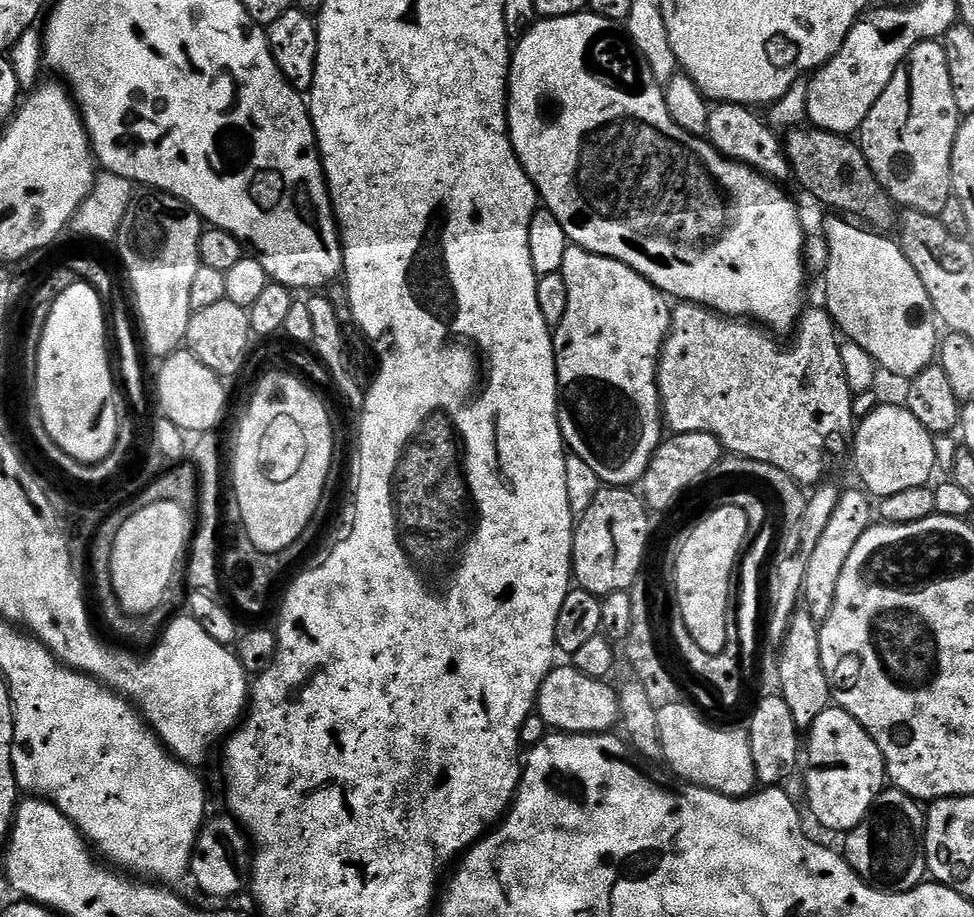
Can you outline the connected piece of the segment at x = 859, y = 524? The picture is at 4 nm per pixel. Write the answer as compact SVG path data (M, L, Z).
M841 491L826 530L823 531L818 546L811 555L810 564L806 568L802 604L818 622L827 618L834 606L834 594L838 592L838 578L842 574L842 566L846 566L846 558L850 558L850 550L858 546L858 538L862 538L865 530L874 523L874 504L871 502L873 503L863 491Z

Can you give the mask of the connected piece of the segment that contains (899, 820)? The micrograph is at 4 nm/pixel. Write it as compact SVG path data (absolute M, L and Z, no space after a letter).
M892 786L881 792L872 809L858 822L842 847L842 855L852 871L860 875L865 884L881 892L909 892L925 883L929 875L924 853L925 809L912 797Z

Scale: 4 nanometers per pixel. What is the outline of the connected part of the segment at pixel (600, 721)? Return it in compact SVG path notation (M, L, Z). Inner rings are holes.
M575 666L568 668L553 667L552 673L545 678L536 695L535 711L543 718L549 729L560 734L608 734L612 727L620 724L620 697L615 687L611 688L604 680L595 680L582 674Z

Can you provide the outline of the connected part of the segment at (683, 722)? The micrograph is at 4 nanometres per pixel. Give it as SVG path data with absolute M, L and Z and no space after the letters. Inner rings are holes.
M687 702L666 706L658 711L658 734L662 738L664 760L688 786L709 788L723 796L750 796L757 791L758 781L754 770L754 754L750 754L747 731L740 728L715 728L707 724Z

